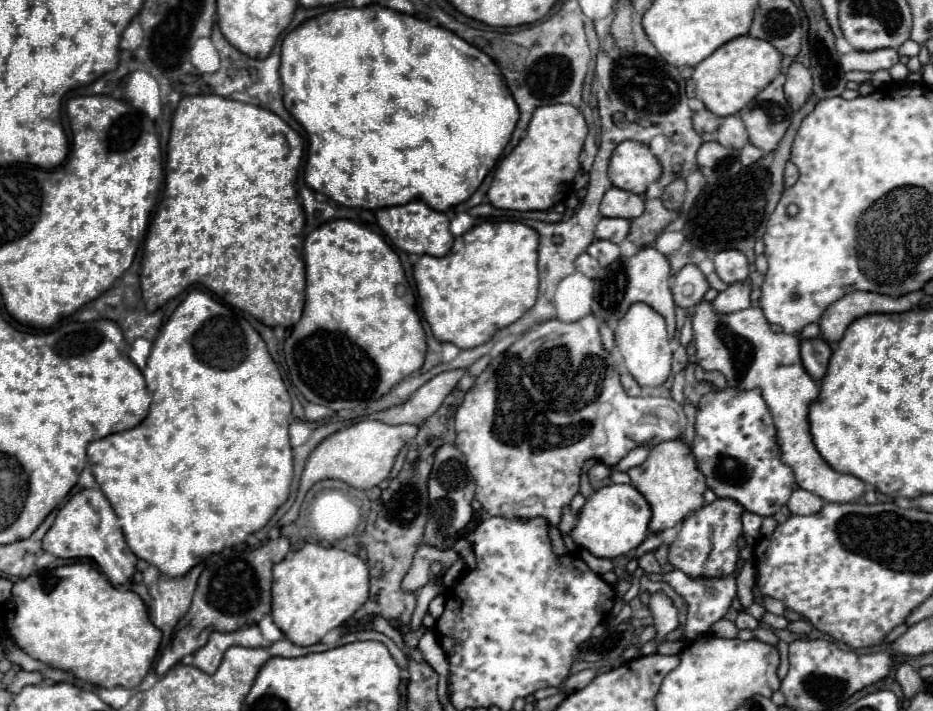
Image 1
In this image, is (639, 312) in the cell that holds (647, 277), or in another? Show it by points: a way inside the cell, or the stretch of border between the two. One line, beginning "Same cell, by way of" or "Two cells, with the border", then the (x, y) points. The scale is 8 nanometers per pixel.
Two cells, with the border (614, 329), (617, 322), (630, 308), (630, 305), (644, 302), (664, 317), (669, 338), (672, 339)

